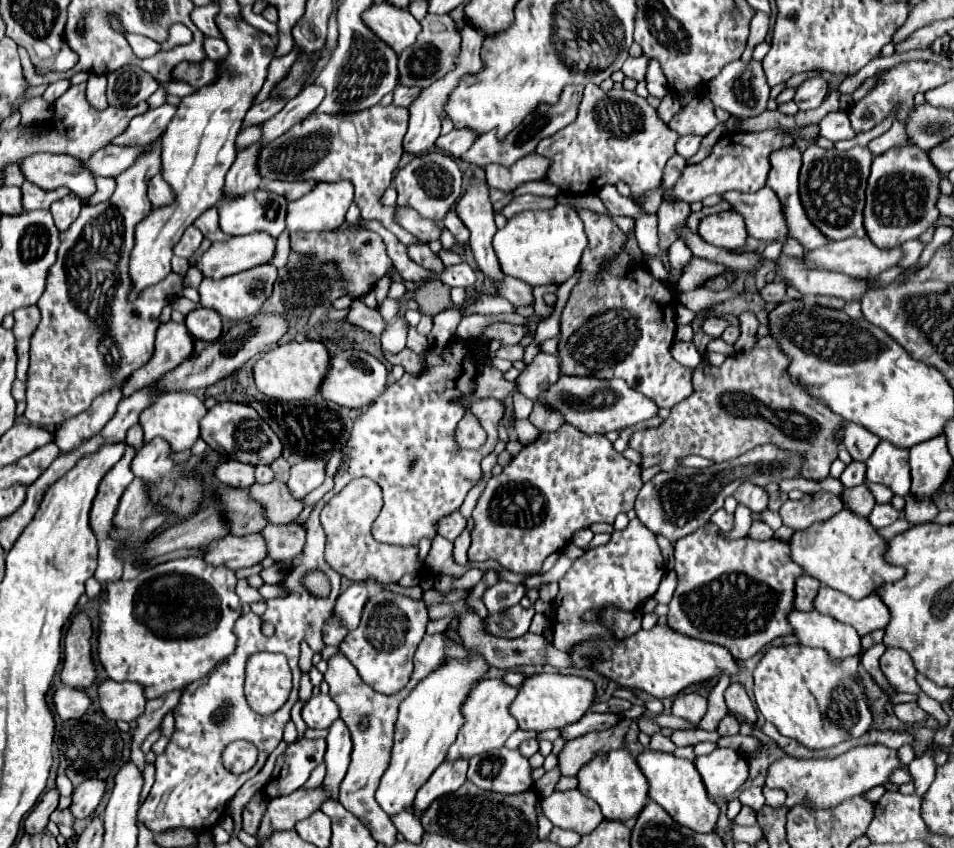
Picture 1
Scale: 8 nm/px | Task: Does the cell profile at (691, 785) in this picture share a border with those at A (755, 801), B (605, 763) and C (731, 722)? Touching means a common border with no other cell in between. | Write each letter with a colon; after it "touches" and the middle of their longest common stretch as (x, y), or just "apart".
A: apart
B: touches (643, 776)
C: apart

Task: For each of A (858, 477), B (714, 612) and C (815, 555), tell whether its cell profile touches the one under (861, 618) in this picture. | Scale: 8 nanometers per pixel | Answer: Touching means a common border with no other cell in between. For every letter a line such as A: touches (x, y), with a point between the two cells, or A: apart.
A: apart
B: apart
C: touches (845, 593)

